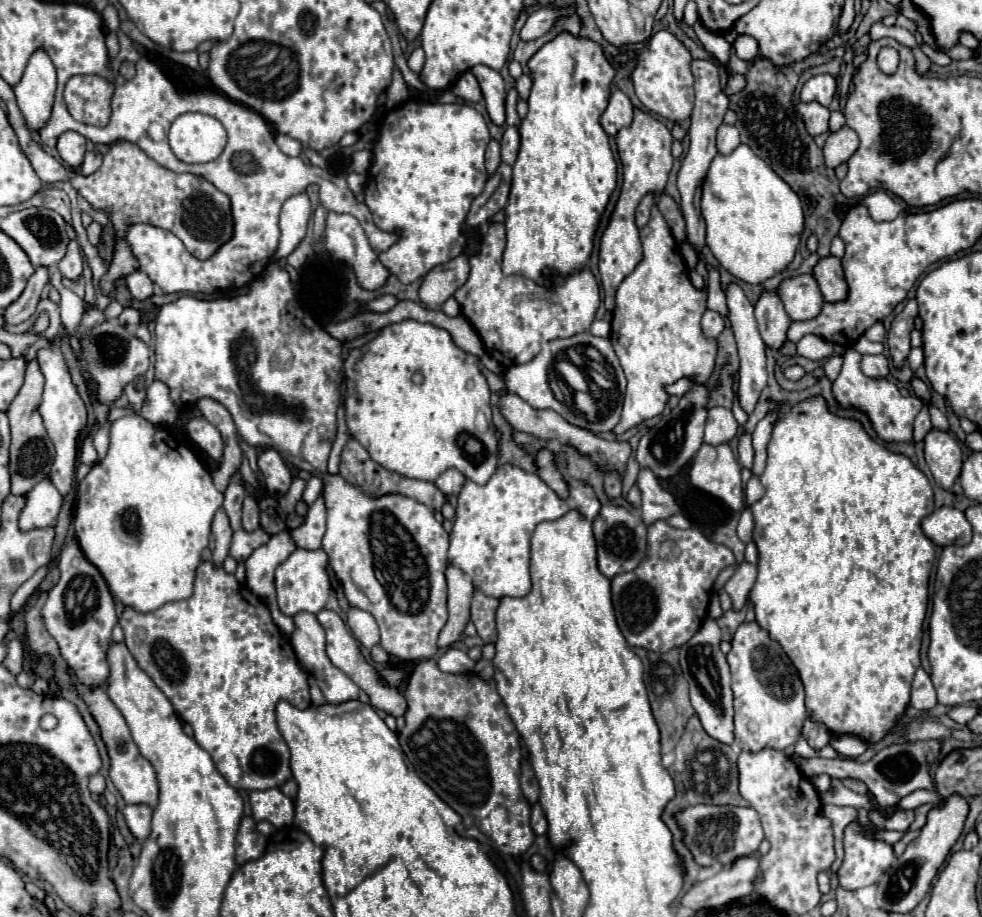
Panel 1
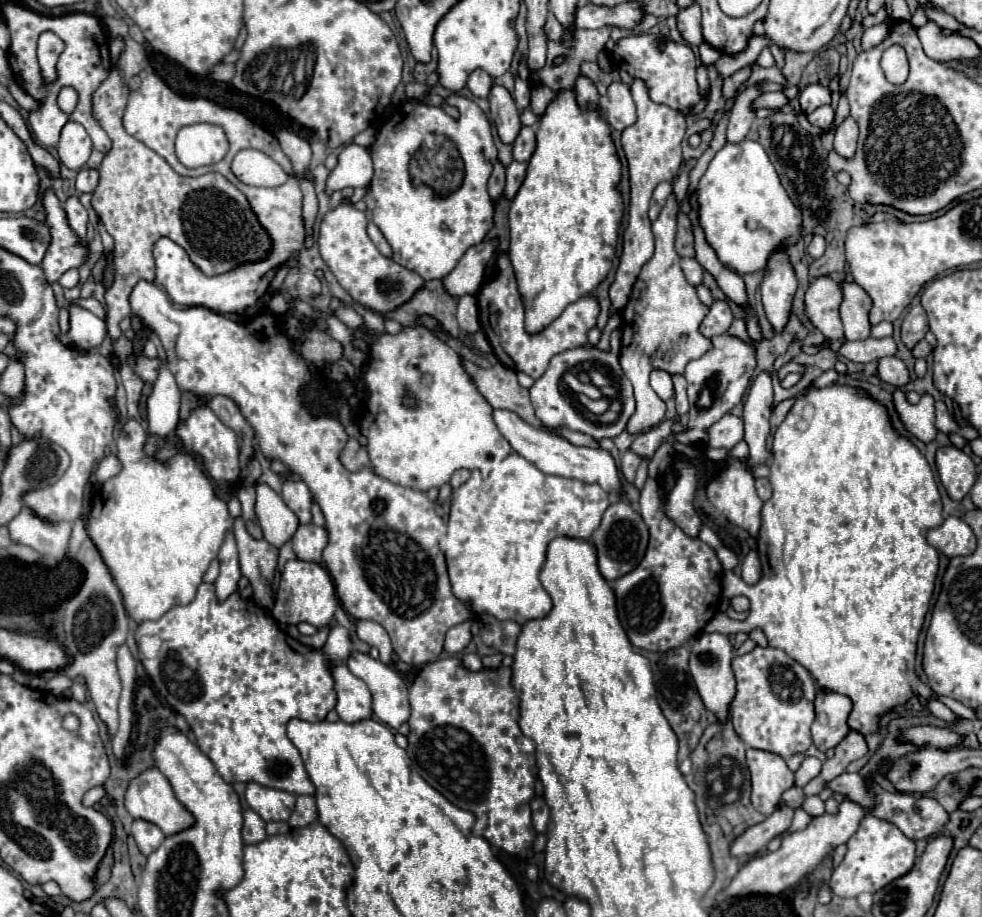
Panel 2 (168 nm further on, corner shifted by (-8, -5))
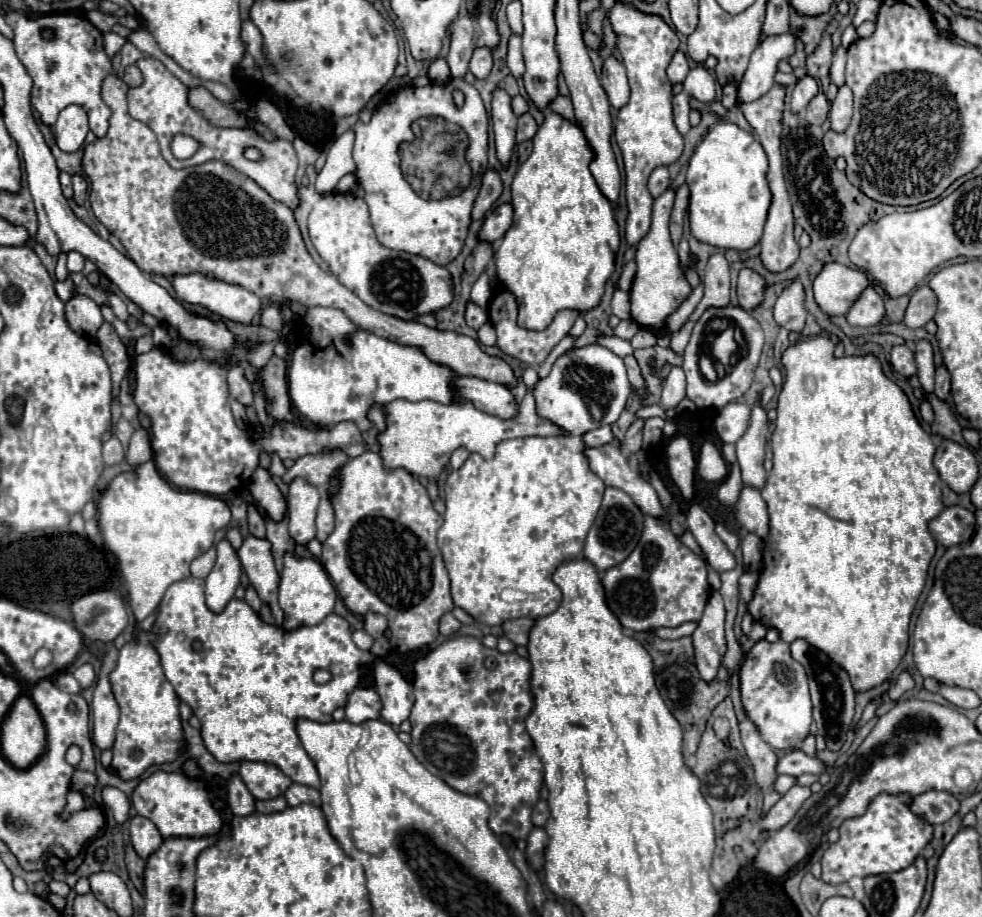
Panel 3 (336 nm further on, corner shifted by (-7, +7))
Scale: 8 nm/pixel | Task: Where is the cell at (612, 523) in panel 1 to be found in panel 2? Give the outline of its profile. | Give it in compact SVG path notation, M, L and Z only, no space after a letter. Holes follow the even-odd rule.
M615 501L607 507L607 511L603 513L603 519L601 519L601 525L599 529L591 535L589 539L595 547L595 553L597 553L597 565L599 565L599 571L601 575L605 577L605 581L613 583L617 577L623 577L627 575L629 571L633 571L639 561L643 559L645 555L645 549L647 549L647 541L649 541L649 529L647 525L643 523L639 511L627 503L627 501Z

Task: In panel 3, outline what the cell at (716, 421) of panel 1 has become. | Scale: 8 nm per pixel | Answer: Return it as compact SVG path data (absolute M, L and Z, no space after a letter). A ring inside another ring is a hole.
M728 403L718 411L718 417L714 421L716 433L724 443L736 443L746 427L748 427L748 417L750 417L750 407L744 403Z

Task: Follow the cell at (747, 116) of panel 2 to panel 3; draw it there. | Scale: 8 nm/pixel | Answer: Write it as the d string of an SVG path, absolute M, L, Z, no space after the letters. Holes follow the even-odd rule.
M784 33L768 37L758 45L738 85L736 103L756 101L774 87L774 73L778 69L778 61L788 59L794 53L794 41L794 33Z

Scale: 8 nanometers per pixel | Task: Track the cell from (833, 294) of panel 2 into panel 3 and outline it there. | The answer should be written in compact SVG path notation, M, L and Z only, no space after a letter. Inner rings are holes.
M828 263L814 279L814 299L826 315L846 315L850 305L866 287L868 277L864 271L848 269L838 263Z

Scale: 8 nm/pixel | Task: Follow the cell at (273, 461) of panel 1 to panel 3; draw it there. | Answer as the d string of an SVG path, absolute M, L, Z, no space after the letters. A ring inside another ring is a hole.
M296 477L290 481L288 489L288 531L292 539L300 545L306 545L316 535L314 519L318 509L320 495L314 485Z

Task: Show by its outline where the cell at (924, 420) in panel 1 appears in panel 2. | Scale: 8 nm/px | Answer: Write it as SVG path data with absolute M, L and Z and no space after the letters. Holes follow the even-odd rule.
M937 401L937 403L935 403L935 409L937 409L937 429L943 431L943 433L947 433L947 435L957 433L957 431L953 431L953 427L959 427L959 425L957 425L955 419L951 417L947 405L945 405L943 401Z

